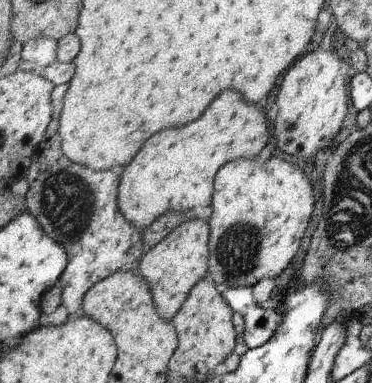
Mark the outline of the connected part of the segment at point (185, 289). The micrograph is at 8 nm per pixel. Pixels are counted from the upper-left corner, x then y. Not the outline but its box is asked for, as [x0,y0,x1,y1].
[139,218,210,321]

